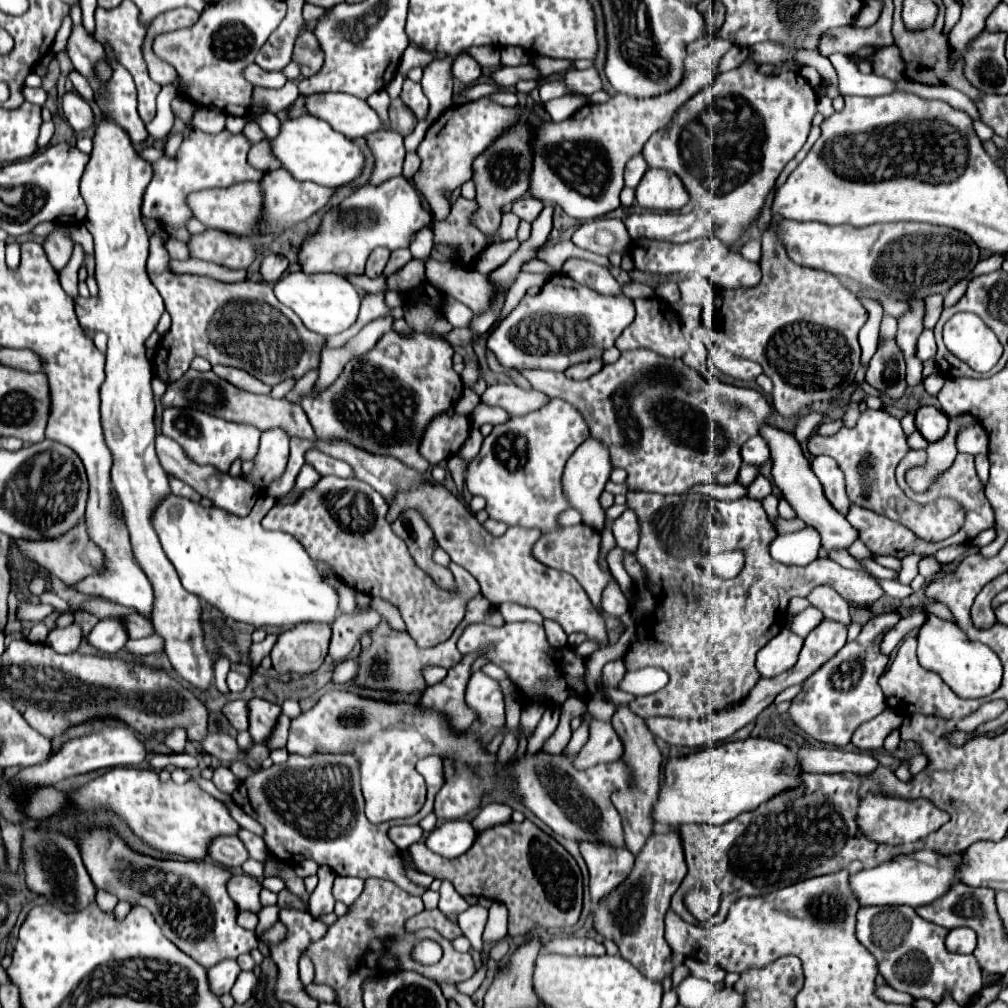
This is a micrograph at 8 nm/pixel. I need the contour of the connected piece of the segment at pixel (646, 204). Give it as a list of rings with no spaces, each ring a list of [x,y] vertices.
[[[649,168],[639,182],[637,190],[637,204],[649,210],[665,211],[679,210],[689,202],[689,194],[685,192],[681,180],[667,172]]]

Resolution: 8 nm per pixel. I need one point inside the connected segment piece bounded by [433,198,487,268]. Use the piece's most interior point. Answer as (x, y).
(458, 229)

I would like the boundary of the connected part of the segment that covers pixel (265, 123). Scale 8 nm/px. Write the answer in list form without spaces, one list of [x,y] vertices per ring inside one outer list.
[[[267,112],[267,114],[263,114],[263,116],[249,116],[251,120],[257,120],[259,122],[259,126],[261,126],[261,130],[265,132],[265,136],[267,138],[277,138],[279,136],[279,128],[281,128],[281,122],[279,122],[279,118],[275,116],[275,114],[271,114],[271,112]]]

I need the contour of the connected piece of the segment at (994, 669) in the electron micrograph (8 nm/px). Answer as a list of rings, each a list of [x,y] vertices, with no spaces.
[[[927,612],[927,620],[917,632],[917,642],[919,664],[927,670],[937,672],[945,680],[945,684],[949,684],[951,690],[961,698],[983,698],[999,688],[1003,674],[999,656],[995,656],[995,652],[987,644],[969,640],[953,622],[939,620],[939,616]]]

